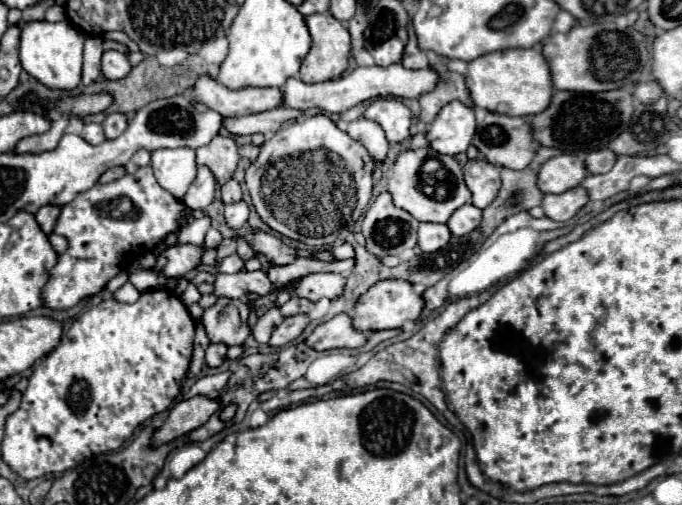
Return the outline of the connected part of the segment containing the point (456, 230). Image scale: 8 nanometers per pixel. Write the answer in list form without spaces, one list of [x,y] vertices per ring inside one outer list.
[[[471,203],[469,205],[463,205],[461,209],[457,209],[449,221],[447,221],[447,227],[451,229],[451,233],[455,237],[461,237],[461,235],[467,235],[471,233],[475,227],[479,227],[481,223],[481,209],[473,207]]]

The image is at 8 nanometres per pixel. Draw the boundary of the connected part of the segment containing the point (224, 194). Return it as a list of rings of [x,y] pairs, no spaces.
[[[231,177],[225,185],[219,187],[219,193],[221,193],[221,199],[223,203],[233,203],[233,201],[239,201],[241,199],[241,185]]]

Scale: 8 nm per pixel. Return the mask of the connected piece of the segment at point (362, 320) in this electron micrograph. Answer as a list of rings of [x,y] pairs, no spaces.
[[[387,279],[373,285],[367,293],[363,293],[353,309],[353,329],[361,329],[363,333],[369,331],[383,331],[383,329],[401,329],[405,319],[417,319],[423,309],[423,299],[415,293],[413,285],[401,279]]]

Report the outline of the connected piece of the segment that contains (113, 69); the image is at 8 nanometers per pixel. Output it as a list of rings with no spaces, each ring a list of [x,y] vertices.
[[[107,51],[107,53],[103,53],[103,59],[101,59],[101,71],[107,79],[119,81],[131,71],[131,65],[123,53]]]

